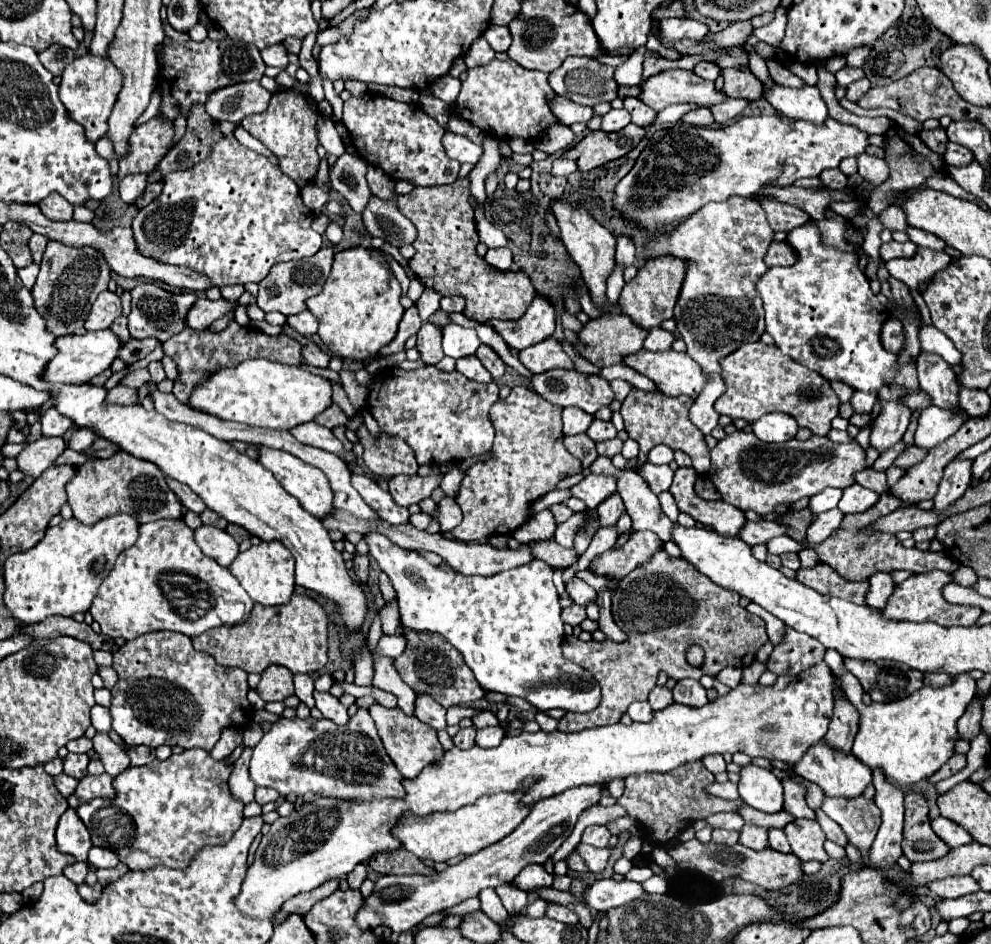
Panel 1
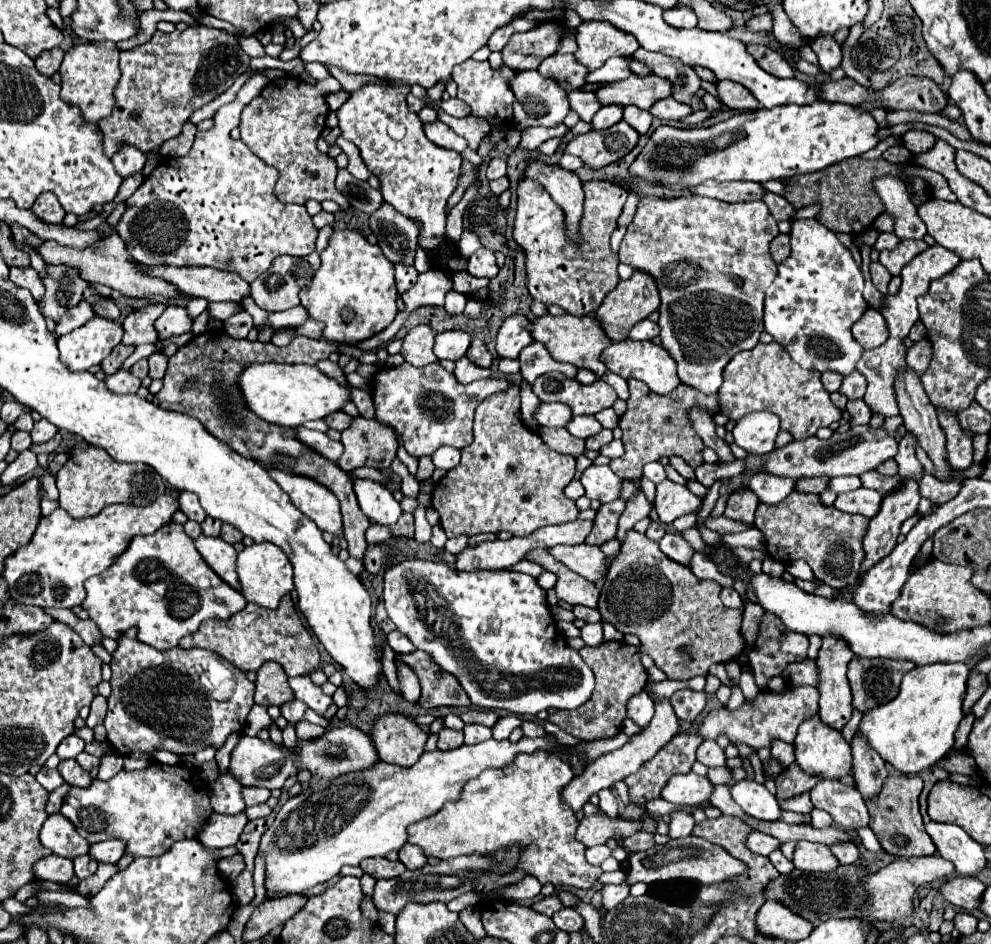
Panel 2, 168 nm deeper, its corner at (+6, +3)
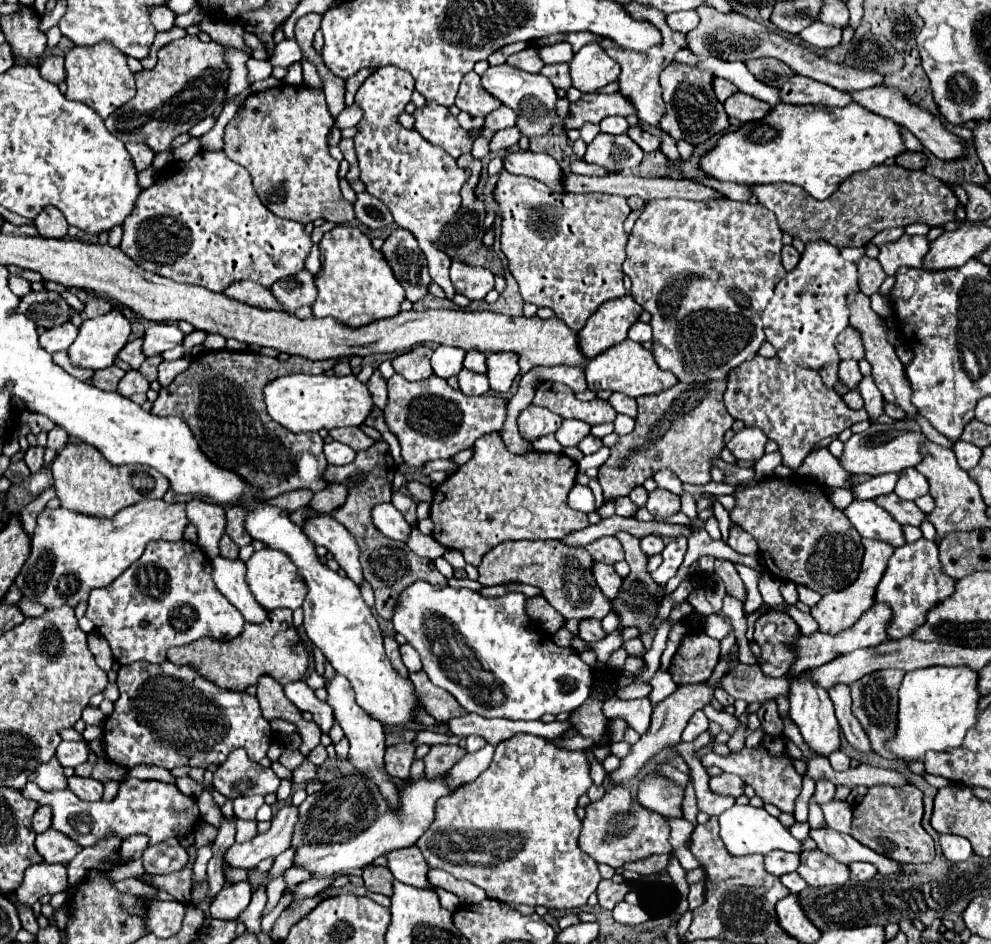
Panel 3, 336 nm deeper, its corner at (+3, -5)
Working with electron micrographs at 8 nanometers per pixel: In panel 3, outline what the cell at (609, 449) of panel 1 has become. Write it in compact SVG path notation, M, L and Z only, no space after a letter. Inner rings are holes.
M588 434L584 440L580 440L580 444L578 444L578 450L582 452L582 454L592 454L592 452L596 452L598 448L602 448L602 442L600 442L600 438L594 438L592 434Z

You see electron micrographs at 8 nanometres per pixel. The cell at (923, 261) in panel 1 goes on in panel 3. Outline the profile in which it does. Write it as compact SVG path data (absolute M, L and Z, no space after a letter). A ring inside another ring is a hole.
M900 236L896 242L888 242L880 246L878 262L882 264L888 276L894 276L898 268L922 268L922 260L930 250L930 242L926 236Z

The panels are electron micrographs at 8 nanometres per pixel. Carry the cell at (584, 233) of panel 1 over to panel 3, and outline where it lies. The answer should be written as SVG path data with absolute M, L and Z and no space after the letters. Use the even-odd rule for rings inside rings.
M508 150L504 156L504 170L510 174L524 174L548 184L554 192L564 192L562 170L548 154L534 154L524 150Z

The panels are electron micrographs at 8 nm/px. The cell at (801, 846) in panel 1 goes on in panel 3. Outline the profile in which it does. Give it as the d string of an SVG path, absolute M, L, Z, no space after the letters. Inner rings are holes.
M808 850L800 856L798 874L816 888L840 886L850 878L850 868L820 850Z

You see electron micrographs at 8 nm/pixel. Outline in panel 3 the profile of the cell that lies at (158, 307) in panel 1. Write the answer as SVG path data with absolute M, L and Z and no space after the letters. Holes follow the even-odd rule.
M136 338L136 340L130 340L120 352L118 352L118 358L124 360L126 364L130 364L132 370L138 370L142 360L144 360L144 354L142 354L142 340Z

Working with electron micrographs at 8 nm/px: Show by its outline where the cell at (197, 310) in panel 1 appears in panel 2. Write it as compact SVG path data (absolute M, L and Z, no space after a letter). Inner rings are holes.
M169 306L155 322L159 340L177 336L177 334L185 334L191 330L191 326L193 326L193 318L189 316L187 308L183 308L183 306Z

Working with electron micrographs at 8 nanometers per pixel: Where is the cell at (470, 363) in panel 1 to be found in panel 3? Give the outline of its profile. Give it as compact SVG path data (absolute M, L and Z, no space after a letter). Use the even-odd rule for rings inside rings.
M466 368L458 374L458 382L460 382L460 390L466 396L482 396L482 394L488 394L488 390L490 390L488 378L484 374L476 374Z

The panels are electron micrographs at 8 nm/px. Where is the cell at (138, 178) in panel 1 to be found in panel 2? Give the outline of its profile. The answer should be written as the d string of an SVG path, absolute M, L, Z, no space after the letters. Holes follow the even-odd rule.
M129 146L129 148L123 148L119 150L115 156L113 156L113 166L115 166L115 172L121 176L121 178L129 178L129 176L135 176L143 170L147 162L147 156L137 150L135 146Z

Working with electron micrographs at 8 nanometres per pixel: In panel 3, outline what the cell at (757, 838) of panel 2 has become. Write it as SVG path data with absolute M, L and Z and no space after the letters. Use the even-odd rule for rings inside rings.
M774 850L764 858L764 862L766 862L766 870L770 874L784 876L784 874L796 872L796 868L800 866L800 856L790 854L790 852L782 852L782 850Z

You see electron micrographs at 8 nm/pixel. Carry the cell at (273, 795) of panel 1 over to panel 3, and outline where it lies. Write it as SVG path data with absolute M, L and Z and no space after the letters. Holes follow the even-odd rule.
M240 796L234 800L234 814L240 820L254 820L262 804L264 804L264 796Z

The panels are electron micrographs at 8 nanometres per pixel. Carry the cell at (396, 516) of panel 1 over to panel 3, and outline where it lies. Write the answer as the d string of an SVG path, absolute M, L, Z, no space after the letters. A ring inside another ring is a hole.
M378 504L372 510L372 518L374 518L374 526L388 538L392 540L400 540L406 542L410 536L410 526L404 520L404 516L392 506L392 504Z

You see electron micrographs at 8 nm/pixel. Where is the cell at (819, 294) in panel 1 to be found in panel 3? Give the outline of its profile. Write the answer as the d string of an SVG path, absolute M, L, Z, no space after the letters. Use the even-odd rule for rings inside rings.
M824 240L806 244L798 266L790 270L774 288L762 324L766 342L776 348L776 356L790 366L820 370L826 364L838 362L834 348L836 336L848 328L848 294L858 292L858 270L852 262L840 256L840 250Z

